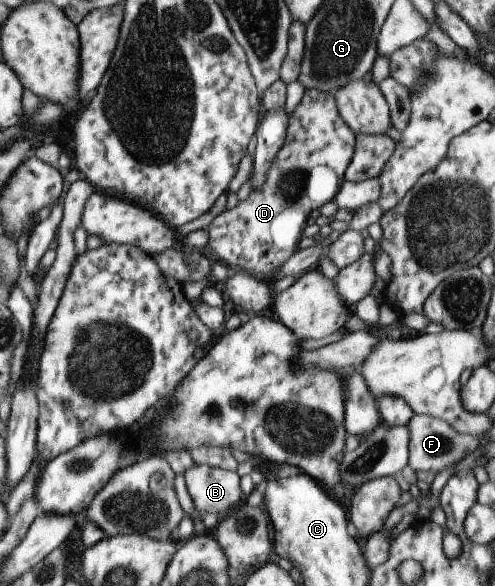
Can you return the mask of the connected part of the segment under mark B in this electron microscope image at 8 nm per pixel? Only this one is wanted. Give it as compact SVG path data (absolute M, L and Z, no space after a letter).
M196 464L183 475L194 506L200 513L225 516L242 499L241 478L234 471Z

